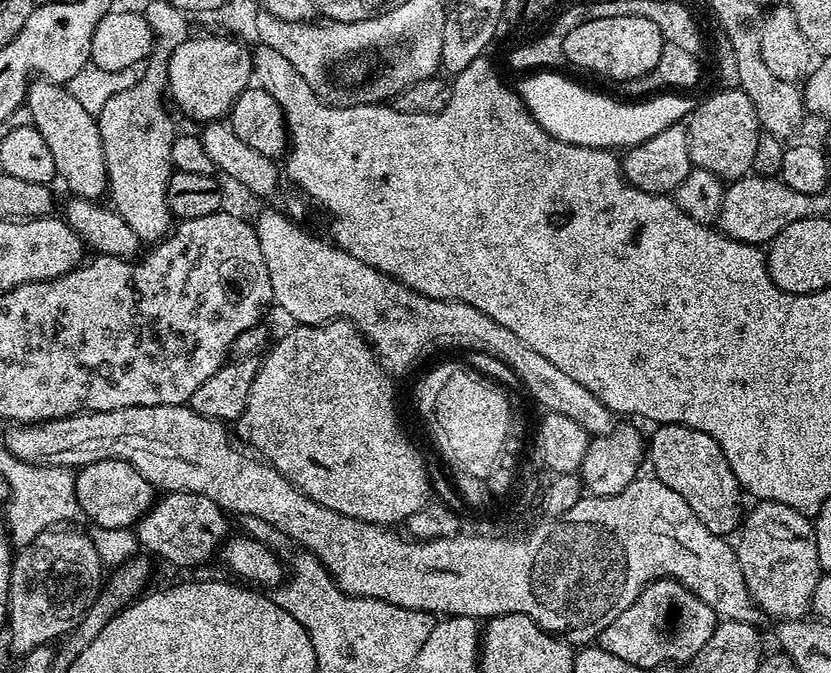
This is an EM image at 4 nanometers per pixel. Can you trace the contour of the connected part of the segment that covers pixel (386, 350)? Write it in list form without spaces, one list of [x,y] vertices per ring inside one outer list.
[[[272,208],[266,209],[257,220],[254,220],[254,227],[256,237],[258,238],[258,246],[262,246],[262,258],[266,258],[266,274],[270,274],[270,290],[272,291],[275,307],[280,307],[292,319],[292,322],[295,322],[297,325],[325,324],[328,320],[339,319],[352,321],[359,332],[364,335],[364,339],[372,345],[372,351],[376,353],[380,363],[396,378],[406,375],[423,356],[428,356],[431,352],[444,352],[447,348],[469,348],[472,352],[481,352],[482,355],[489,356],[492,360],[501,360],[524,383],[525,390],[544,407],[543,411],[545,413],[557,412],[558,414],[566,414],[566,418],[574,418],[574,422],[578,422],[578,426],[582,426],[582,430],[586,430],[589,437],[604,436],[607,432],[612,431],[614,427],[614,413],[607,406],[598,398],[594,398],[594,394],[590,394],[590,390],[586,390],[586,386],[580,385],[579,382],[574,382],[574,378],[570,378],[570,374],[562,374],[562,370],[558,370],[558,366],[554,366],[554,362],[549,362],[547,358],[542,358],[542,354],[538,354],[538,350],[526,346],[526,342],[522,342],[522,338],[518,338],[518,334],[514,334],[514,330],[506,330],[506,326],[502,326],[502,322],[494,322],[494,318],[490,318],[490,314],[482,314],[482,310],[470,306],[465,300],[435,300],[429,296],[423,296],[421,292],[415,292],[414,289],[407,288],[405,284],[400,280],[396,280],[393,276],[388,276],[384,272],[378,271],[374,266],[364,264],[348,252],[333,246],[327,239],[325,239],[326,241],[319,240],[318,237],[311,236],[308,232],[303,232],[298,225],[291,224],[282,213],[275,212]]]

